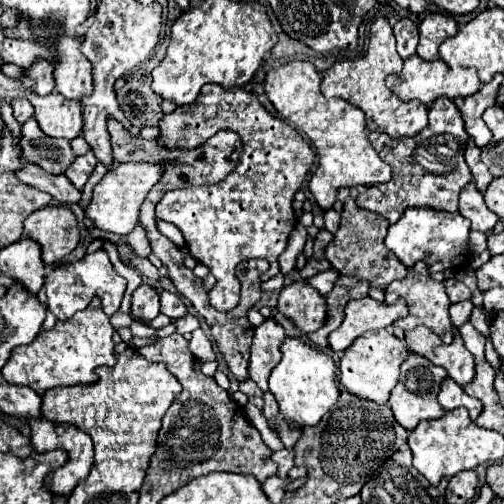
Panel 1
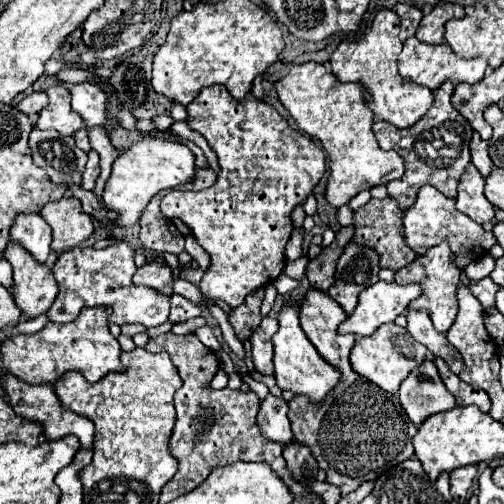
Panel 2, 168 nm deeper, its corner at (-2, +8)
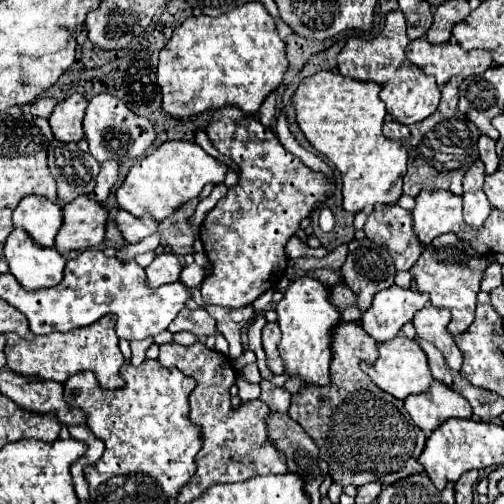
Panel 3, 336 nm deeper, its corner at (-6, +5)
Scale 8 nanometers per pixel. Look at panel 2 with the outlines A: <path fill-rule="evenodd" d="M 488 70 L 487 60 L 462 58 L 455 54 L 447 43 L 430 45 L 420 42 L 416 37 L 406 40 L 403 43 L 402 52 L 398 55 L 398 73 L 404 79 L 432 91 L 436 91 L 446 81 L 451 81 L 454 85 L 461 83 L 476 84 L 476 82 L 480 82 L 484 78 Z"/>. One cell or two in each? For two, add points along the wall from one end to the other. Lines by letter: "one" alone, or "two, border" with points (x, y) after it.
A: one

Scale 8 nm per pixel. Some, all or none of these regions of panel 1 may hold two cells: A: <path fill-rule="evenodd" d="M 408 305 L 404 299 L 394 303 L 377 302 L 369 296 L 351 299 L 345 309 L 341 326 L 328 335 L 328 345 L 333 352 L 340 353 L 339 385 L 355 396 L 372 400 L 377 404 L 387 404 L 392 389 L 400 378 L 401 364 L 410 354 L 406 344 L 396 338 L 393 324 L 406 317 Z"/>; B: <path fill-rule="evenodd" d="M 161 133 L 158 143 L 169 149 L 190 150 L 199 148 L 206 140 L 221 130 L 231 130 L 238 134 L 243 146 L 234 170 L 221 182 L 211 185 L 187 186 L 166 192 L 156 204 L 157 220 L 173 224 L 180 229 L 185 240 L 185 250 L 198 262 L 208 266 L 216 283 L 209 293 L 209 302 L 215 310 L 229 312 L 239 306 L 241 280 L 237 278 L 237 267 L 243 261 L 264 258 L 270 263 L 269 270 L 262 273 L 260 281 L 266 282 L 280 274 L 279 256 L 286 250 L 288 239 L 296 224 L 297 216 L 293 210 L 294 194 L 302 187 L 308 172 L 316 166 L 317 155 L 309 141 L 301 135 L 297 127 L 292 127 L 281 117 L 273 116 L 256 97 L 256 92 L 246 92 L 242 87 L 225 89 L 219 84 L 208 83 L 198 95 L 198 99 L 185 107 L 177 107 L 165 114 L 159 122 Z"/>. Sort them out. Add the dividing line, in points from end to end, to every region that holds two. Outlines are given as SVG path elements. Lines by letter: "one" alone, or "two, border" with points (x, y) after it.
A: two, border (391, 328), (379, 328), (362, 333), (342, 354)
B: one

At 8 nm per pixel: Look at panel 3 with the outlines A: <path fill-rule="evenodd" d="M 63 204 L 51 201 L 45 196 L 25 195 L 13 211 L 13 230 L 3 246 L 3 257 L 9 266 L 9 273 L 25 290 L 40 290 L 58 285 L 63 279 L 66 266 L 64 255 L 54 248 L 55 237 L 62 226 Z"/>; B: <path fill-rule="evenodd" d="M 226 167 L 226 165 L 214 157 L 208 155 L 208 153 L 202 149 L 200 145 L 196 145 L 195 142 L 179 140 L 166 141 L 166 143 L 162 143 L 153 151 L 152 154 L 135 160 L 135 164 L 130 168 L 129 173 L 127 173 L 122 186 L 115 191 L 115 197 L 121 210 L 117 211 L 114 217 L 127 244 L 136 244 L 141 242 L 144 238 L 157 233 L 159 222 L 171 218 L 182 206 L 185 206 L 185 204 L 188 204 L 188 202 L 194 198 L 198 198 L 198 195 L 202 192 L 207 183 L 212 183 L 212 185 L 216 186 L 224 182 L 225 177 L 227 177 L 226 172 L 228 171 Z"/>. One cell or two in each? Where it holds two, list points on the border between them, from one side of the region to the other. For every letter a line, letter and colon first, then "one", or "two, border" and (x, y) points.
A: two, border (13, 228), (19, 226), (24, 229), (38, 245), (53, 247)
B: two, border (121, 210), (126, 210), (136, 216), (148, 213), (158, 222)

